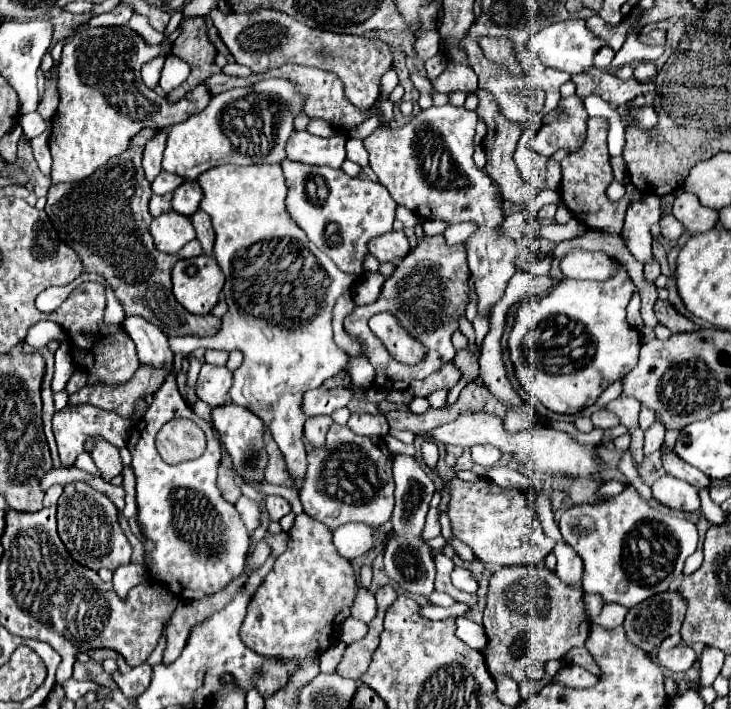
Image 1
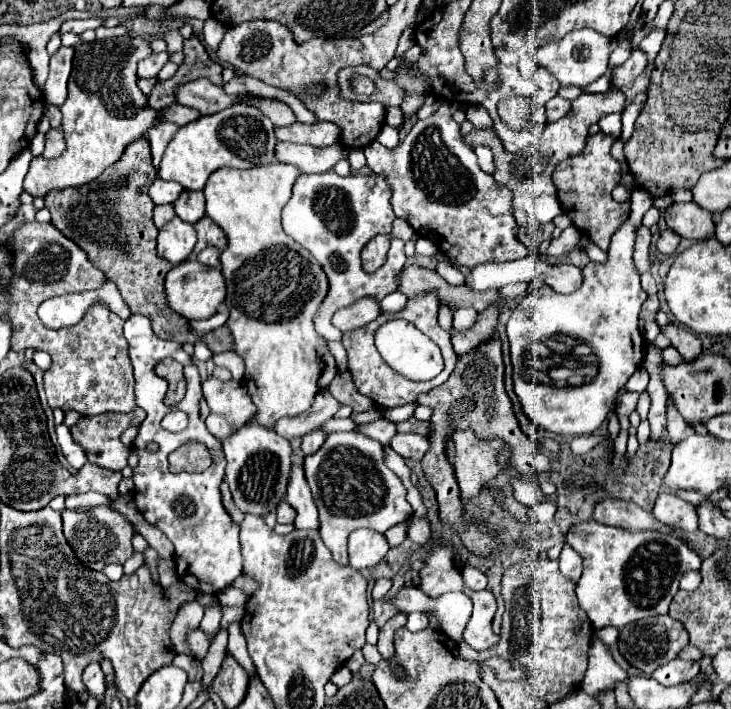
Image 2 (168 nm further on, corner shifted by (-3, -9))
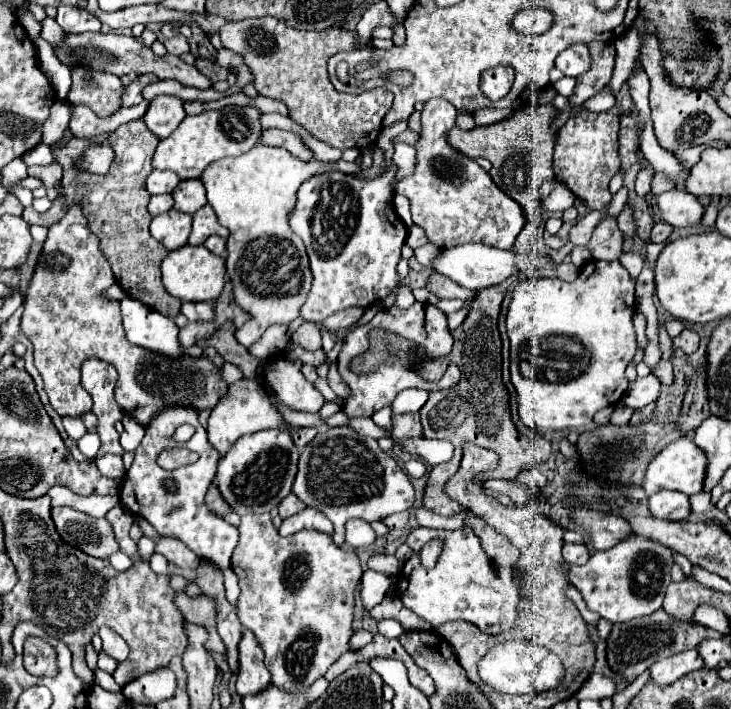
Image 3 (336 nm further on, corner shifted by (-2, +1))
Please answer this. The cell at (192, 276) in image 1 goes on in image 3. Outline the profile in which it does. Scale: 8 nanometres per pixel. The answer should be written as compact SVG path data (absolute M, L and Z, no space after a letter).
M183 246L179 250L169 252L169 256L161 264L163 286L165 290L181 300L181 302L213 302L219 298L225 286L225 260L205 246Z

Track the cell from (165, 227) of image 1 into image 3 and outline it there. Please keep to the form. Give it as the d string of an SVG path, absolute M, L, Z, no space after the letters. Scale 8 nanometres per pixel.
M169 210L159 214L151 222L151 234L167 250L177 250L187 244L191 234L191 216L179 210Z

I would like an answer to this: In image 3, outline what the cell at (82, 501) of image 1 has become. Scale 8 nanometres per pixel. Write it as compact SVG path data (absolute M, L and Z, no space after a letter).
M67 506L53 508L51 516L61 538L85 554L93 558L109 558L111 554L119 552L113 526L107 518L93 518Z

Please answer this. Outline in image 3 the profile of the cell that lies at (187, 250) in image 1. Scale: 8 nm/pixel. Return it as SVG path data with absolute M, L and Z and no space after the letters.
M211 236L203 246L205 246L207 250L211 250L213 254L217 254L217 256L225 254L225 238L221 238L221 236Z

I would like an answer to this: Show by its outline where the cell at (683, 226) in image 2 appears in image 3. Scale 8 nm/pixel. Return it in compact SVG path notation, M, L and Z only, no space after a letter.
M669 190L659 196L653 196L651 208L657 218L675 228L697 226L705 212L705 206L685 190Z

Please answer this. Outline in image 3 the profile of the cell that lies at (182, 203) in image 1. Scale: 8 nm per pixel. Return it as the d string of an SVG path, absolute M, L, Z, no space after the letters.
M200 179L181 180L173 192L175 210L185 214L195 214L199 208L207 204L205 188Z

